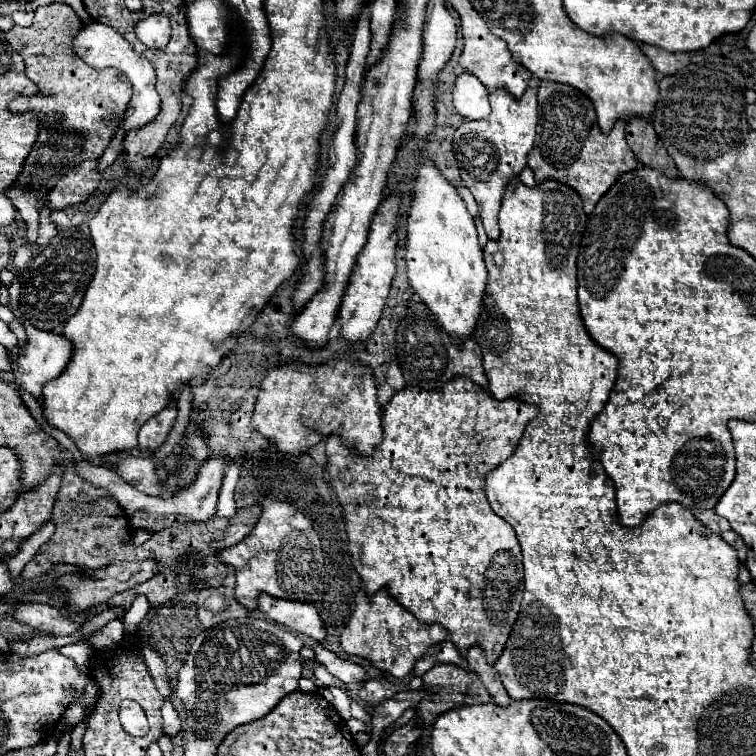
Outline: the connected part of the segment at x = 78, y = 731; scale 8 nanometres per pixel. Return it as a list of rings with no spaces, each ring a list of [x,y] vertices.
[[[80,722],[80,726],[76,726],[72,730],[72,736],[70,736],[70,752],[82,750],[82,734],[84,734],[84,728],[86,728],[86,722]]]

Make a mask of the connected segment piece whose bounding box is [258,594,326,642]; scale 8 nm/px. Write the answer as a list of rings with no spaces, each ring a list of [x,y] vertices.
[[[260,594],[258,608],[268,620],[278,622],[278,624],[286,626],[292,632],[306,634],[306,636],[314,638],[316,642],[326,640],[326,628],[320,620],[318,608],[314,604],[290,602],[290,600],[272,598],[268,594]]]

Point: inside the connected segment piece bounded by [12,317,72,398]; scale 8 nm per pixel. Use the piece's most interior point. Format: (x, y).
(45, 354)

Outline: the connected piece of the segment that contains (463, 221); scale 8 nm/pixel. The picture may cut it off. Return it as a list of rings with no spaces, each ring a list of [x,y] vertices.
[[[424,160],[414,182],[414,198],[408,218],[406,264],[408,278],[420,300],[432,310],[442,328],[464,342],[476,330],[482,314],[482,298],[486,294],[486,264],[478,244],[476,226],[468,214],[456,188],[440,174],[440,170]]]

